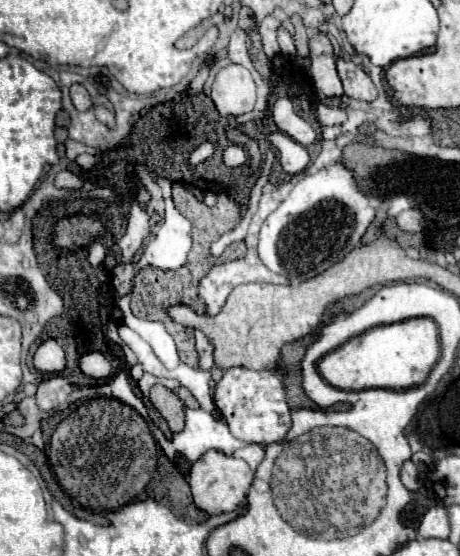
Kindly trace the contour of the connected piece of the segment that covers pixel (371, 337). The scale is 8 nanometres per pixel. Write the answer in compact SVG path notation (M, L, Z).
M420 317L368 329L366 333L352 337L350 341L328 353L318 367L322 377L338 389L360 391L384 387L400 391L422 385L430 369L438 361L438 353L440 353L438 327L432 319Z

